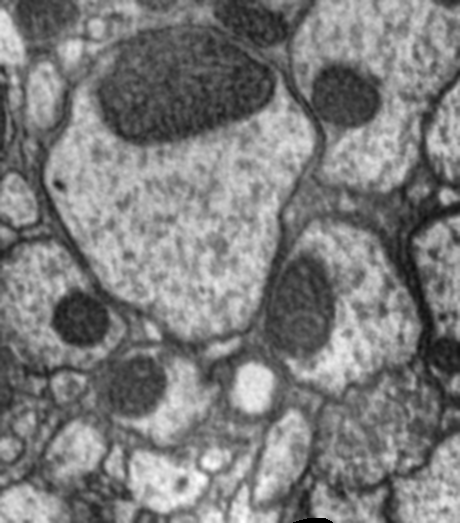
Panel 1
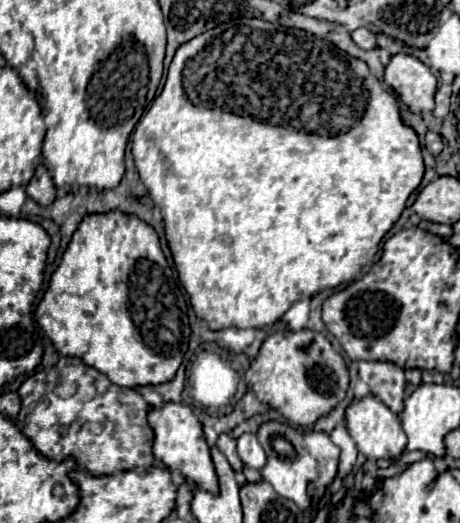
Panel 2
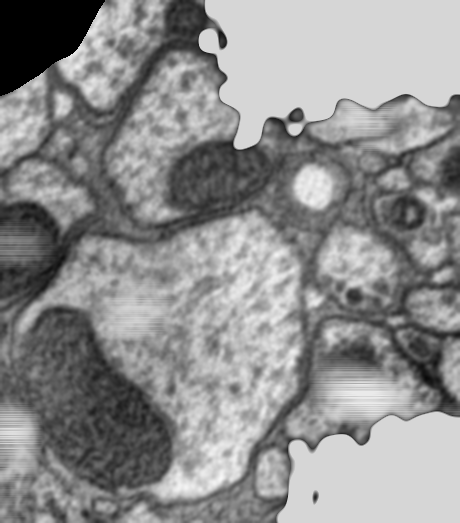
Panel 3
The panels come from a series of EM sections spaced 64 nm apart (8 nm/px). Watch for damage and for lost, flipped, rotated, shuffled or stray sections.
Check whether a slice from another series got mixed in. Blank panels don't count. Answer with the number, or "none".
none

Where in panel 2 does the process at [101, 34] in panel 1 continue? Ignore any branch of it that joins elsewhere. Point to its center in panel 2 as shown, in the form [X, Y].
[363, 38]

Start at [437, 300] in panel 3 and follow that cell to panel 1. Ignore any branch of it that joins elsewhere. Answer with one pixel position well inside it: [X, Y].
[76, 452]

